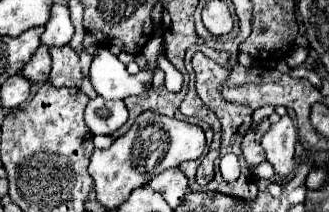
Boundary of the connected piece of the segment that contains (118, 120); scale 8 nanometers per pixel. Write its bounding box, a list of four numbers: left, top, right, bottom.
[85,98,127,134]

